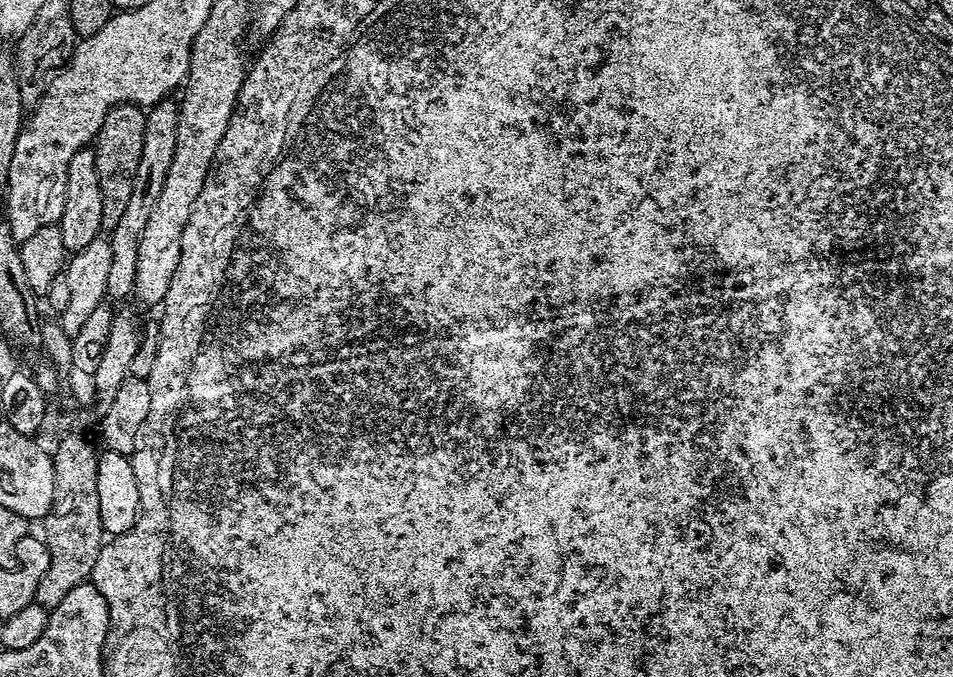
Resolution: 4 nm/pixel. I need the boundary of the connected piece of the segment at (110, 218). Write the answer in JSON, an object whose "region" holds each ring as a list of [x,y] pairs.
{"region":[[[119,104],[110,110],[96,135],[96,169],[102,186],[102,226],[110,230],[126,211],[130,193],[134,191],[134,173],[138,170],[138,158],[142,158],[142,142],[146,135],[148,112],[138,104]]]}

